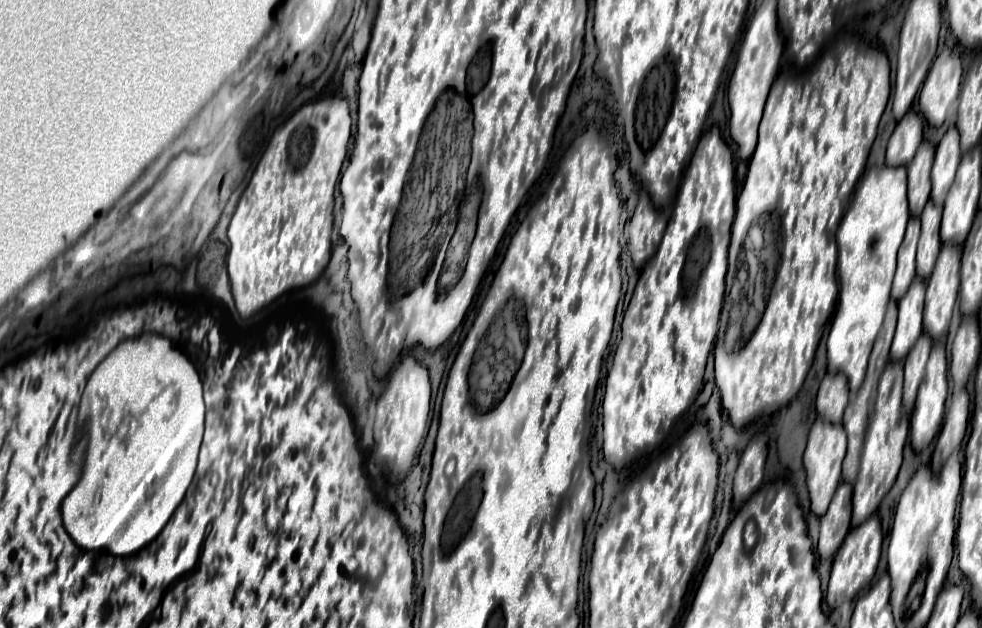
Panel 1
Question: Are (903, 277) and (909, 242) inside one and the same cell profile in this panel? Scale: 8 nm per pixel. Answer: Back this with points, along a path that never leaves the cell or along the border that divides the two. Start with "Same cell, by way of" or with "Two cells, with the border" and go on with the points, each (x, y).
Same cell, by way of (909, 260)

